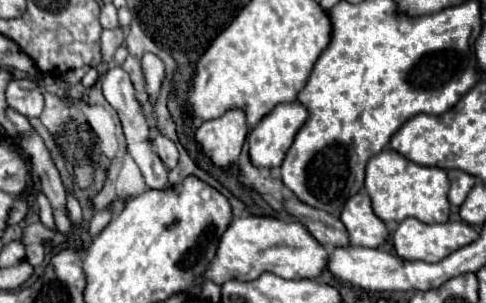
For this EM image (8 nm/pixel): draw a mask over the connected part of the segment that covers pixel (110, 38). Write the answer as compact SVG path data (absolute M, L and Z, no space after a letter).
M120 27L116 29L104 29L102 31L102 55L104 55L104 63L112 63L114 59L114 51L124 43L124 33Z

